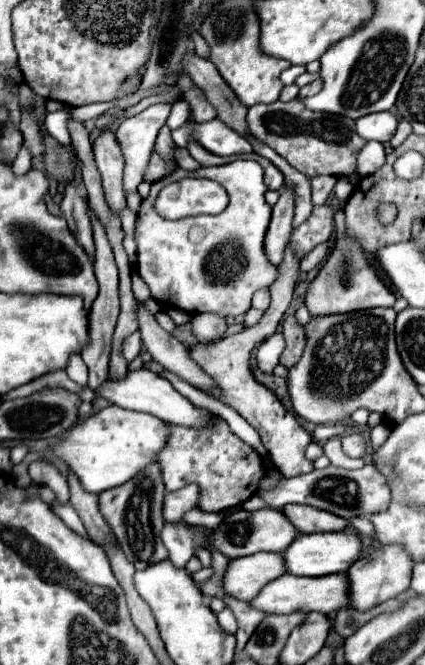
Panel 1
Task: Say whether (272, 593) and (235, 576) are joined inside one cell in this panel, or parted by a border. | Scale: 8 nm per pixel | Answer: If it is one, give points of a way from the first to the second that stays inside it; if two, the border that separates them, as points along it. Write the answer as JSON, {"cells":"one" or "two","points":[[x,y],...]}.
{"cells":"two","points":[[250,602],[257,597],[257,594],[269,582],[273,583],[277,578],[287,573]]}

